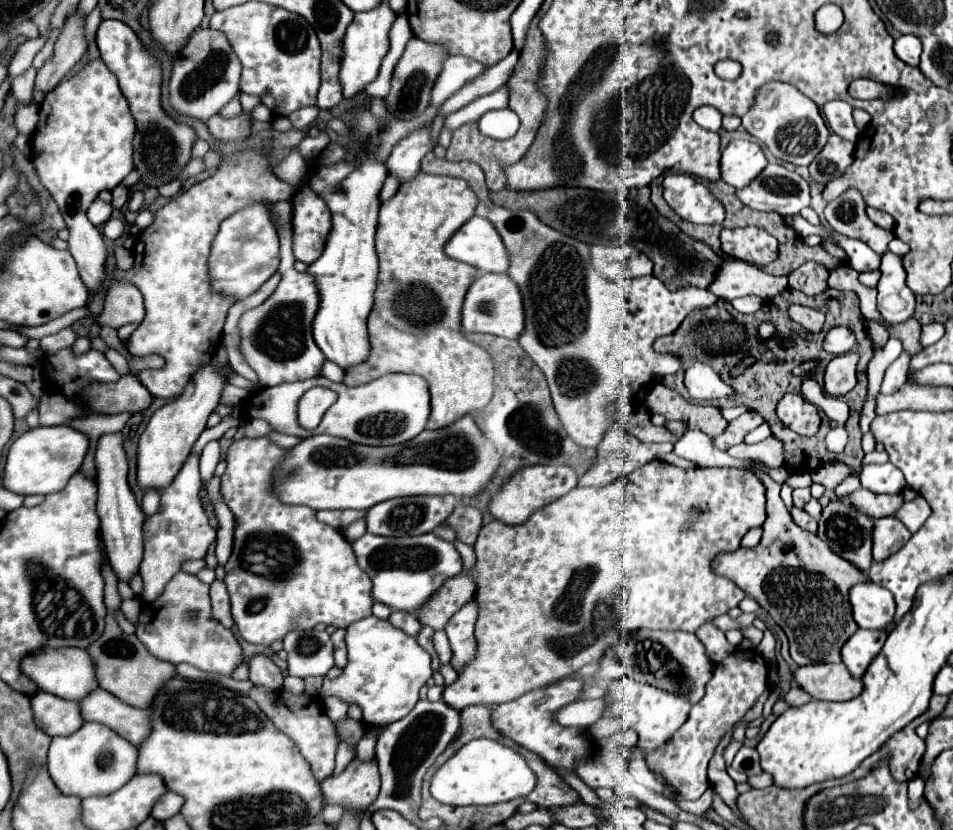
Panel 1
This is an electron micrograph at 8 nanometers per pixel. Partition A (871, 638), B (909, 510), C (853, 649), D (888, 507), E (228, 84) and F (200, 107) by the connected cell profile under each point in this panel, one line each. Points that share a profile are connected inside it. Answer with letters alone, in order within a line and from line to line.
A C
B
D
E F

